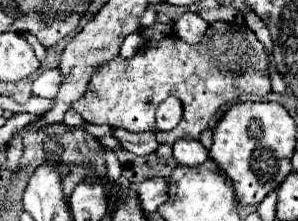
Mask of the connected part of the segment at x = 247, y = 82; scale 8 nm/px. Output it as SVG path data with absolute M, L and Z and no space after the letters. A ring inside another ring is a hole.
M213 22L199 44L189 46L175 34L161 38L155 46L145 42L131 60L115 56L105 68L93 72L85 96L75 100L71 108L79 112L89 124L109 124L129 132L151 130L159 144L173 146L179 138L199 138L209 126L209 120L221 106L233 104L241 96L265 98L271 92L269 54L253 30L245 24ZM167 96L177 96L183 104L183 120L177 128L161 132L155 128L155 110Z

